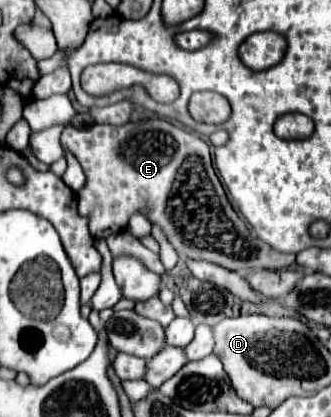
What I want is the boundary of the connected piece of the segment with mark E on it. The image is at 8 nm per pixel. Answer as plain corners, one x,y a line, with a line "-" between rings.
147,118
123,126
93,124
89,130
67,126
61,134
61,144
77,158
85,172
85,186
77,192
77,212
89,218
93,238
105,238
125,230
129,218
139,212
163,230
183,260
207,260
233,272
257,268
279,270
295,262
295,254
273,250
251,228
247,238
247,224
229,204
223,186
221,194
217,192
201,156
197,156
209,154
209,146
195,132
191,136
191,132
163,118

